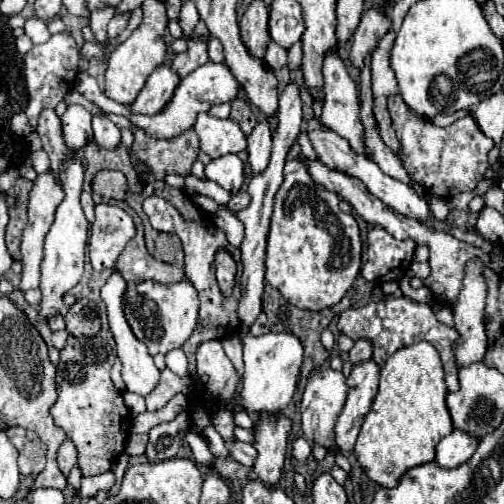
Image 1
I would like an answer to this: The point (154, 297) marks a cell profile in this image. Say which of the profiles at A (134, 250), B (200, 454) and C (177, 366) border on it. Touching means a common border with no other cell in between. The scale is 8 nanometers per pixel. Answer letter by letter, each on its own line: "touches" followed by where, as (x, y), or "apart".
A: touches (155, 281)
B: apart
C: touches (173, 349)

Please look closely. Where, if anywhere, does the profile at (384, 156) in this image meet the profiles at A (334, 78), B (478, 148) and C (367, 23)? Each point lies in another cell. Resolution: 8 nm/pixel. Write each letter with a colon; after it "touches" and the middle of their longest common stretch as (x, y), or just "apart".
A: touches (361, 120)
B: touches (407, 170)
C: touches (363, 59)

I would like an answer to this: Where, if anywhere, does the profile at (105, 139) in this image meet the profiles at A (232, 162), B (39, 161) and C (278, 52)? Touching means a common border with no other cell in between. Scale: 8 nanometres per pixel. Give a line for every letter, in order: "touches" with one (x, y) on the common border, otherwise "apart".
A: apart
B: apart
C: apart

